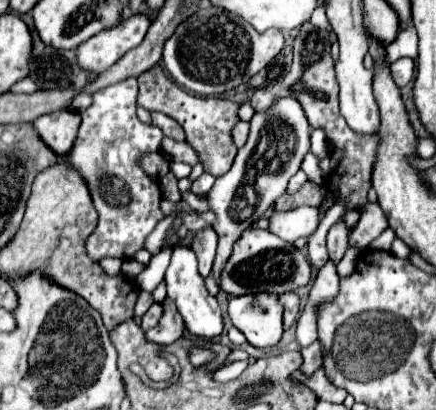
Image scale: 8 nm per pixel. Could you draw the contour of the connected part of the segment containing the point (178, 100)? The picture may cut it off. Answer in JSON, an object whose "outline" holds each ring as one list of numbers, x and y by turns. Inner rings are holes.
{"outline":[[152,67,150,71,142,73,138,77,138,85,140,85,138,105,142,105,148,111,166,113,168,117,176,119,182,125,182,129,186,131,186,143,196,151,206,173,220,177,226,171,230,171,236,151,238,151,236,145,232,143,232,137,230,137,232,127,240,121,236,115,238,103,228,101,228,99,218,99,218,97,204,99,200,95,190,95,166,77,166,73,160,67]]}

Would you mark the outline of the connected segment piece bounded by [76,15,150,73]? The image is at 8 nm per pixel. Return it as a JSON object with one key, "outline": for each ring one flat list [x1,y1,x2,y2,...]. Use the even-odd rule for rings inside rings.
{"outline":[[132,15,120,21,116,27,104,29,94,37,86,39,76,49,78,67,92,73,102,73,112,67,126,51,142,43,150,21,146,15]]}

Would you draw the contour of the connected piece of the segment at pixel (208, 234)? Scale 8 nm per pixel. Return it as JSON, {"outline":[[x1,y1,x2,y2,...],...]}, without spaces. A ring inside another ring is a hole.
{"outline":[[208,225,192,235,190,247,194,249,194,253,198,257,198,263,200,263,198,269,204,277,208,277,212,271,212,261,216,255,216,243,218,243,218,237,214,235,214,229]]}

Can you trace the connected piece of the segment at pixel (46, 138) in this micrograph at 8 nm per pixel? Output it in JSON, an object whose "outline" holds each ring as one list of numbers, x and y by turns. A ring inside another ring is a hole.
{"outline":[[56,111,50,115,42,115,32,123,38,137,50,147,58,157,66,155,74,145,80,127,80,115,68,111]]}

